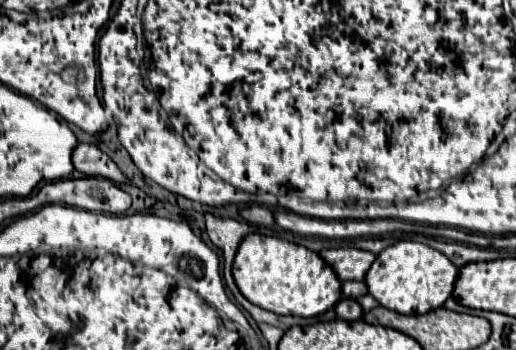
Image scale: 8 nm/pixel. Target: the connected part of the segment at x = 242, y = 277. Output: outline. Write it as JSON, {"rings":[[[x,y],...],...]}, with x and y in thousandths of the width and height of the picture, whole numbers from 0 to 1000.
{"rings":[[[486,666],[467,689],[452,751],[452,797],[486,866],[537,900],[614,906],[645,883],[661,854],[657,791],[614,723],[552,683],[514,677],[502,666]]]}

